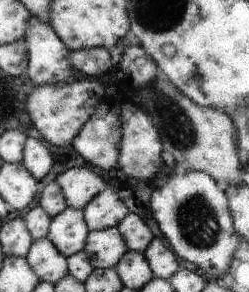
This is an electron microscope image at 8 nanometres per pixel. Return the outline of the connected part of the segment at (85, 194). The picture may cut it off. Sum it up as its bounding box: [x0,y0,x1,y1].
[56,167,108,210]

